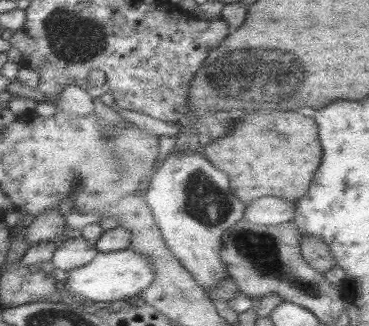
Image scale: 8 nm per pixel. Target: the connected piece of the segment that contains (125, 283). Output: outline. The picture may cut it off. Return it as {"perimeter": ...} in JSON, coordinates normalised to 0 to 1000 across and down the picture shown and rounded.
{"perimeter":[[[331,761],[325,770],[263,773],[244,807],[184,831],[184,844],[184,859],[176,862],[184,893],[171,896],[179,923],[209,933],[209,917],[198,908],[209,902],[211,911],[230,911],[255,926],[312,926],[385,899],[417,862],[420,825],[379,776]]]}

